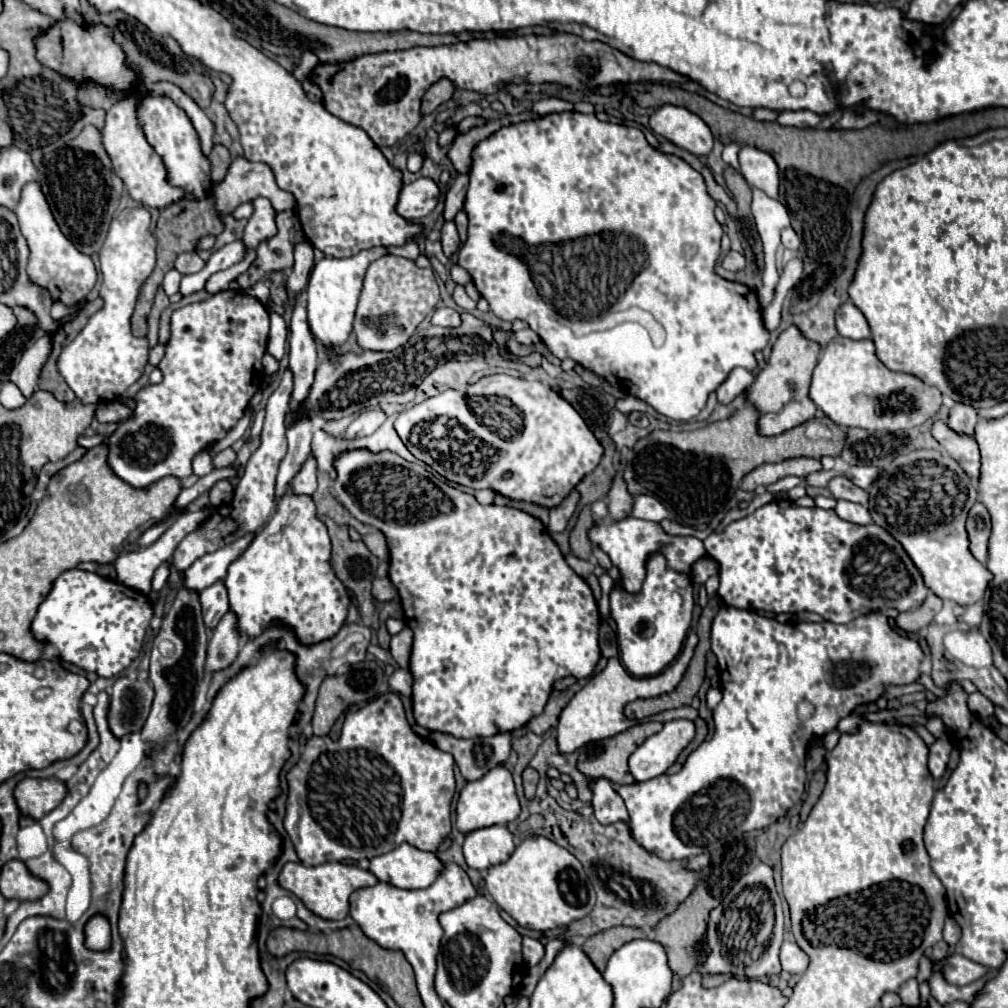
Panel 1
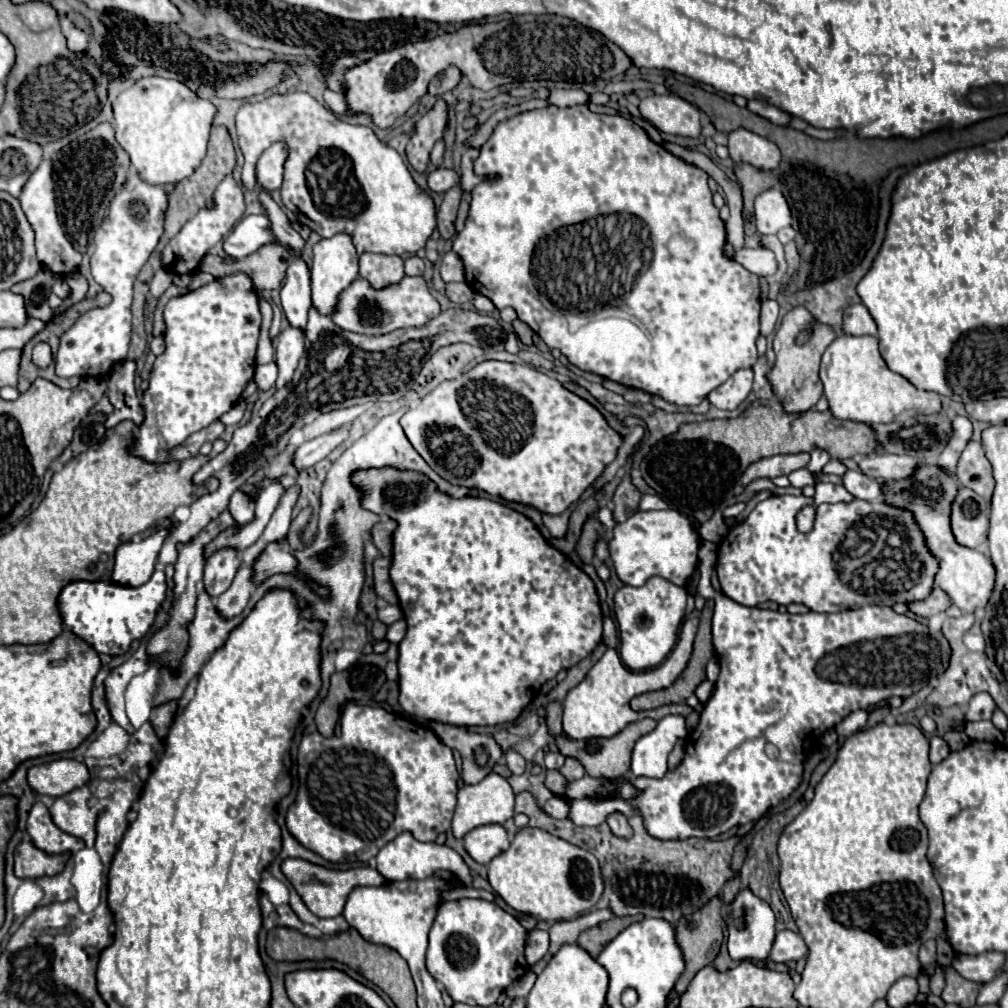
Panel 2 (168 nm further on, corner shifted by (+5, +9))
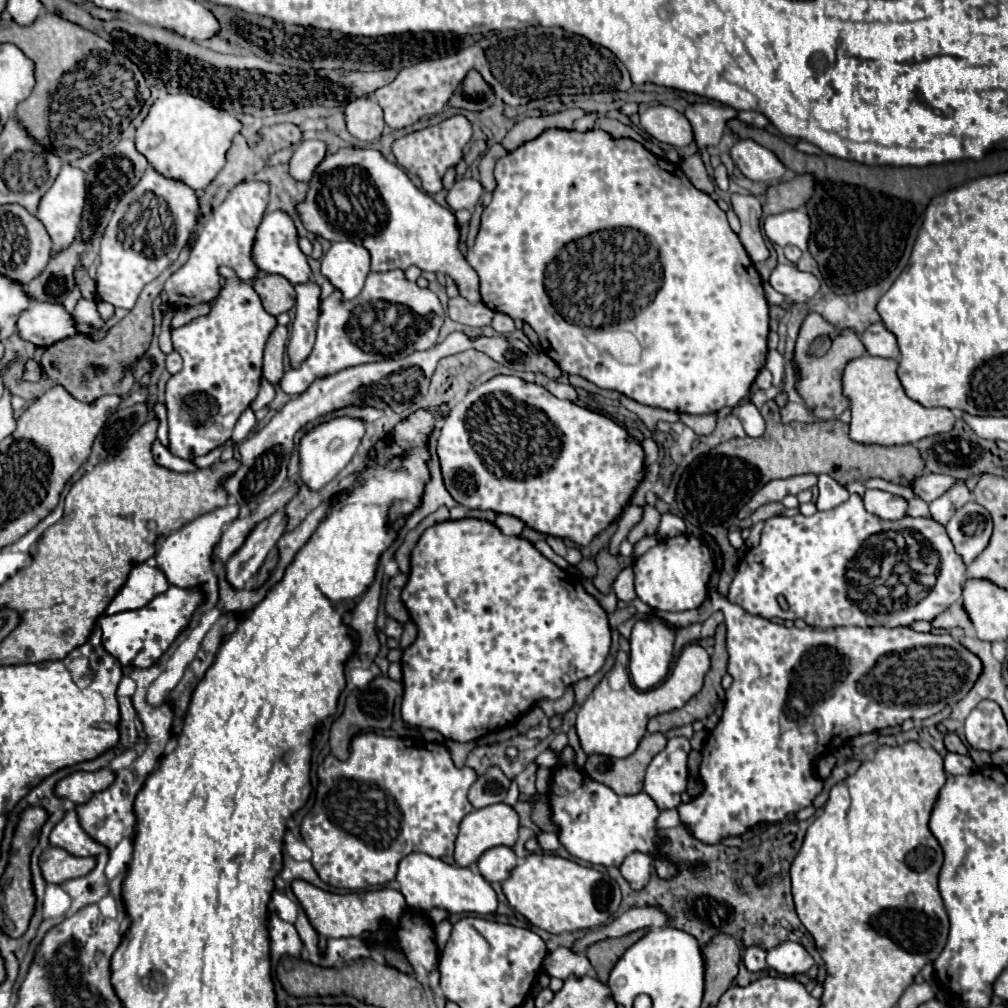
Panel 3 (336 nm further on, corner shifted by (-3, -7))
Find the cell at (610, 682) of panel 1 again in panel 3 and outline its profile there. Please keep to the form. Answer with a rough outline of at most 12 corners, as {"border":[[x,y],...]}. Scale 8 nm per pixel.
{"border":[[690,644],[652,690],[602,680],[576,718],[584,752],[630,756],[652,716],[702,690],[708,652]]}

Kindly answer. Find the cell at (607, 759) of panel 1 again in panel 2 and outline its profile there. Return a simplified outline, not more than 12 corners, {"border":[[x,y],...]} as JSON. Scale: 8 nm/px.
{"border":[[656,720],[628,724],[612,738],[564,740],[562,754],[596,778],[630,772],[630,754]]}

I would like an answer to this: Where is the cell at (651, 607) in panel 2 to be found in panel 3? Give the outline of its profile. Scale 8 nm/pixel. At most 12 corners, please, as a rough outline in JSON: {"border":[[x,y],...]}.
{"border":[[636,622],[628,672],[638,690],[668,674],[676,630]]}

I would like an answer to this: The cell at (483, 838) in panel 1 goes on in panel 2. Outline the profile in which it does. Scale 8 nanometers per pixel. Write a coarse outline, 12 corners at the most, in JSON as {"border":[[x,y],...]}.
{"border":[[486,824],[464,836],[466,852],[480,864],[508,850],[500,824]]}

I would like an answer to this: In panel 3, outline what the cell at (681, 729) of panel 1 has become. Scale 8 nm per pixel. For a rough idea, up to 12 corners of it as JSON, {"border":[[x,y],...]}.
{"border":[[686,738],[652,758],[644,792],[660,810],[680,804],[688,786]]}

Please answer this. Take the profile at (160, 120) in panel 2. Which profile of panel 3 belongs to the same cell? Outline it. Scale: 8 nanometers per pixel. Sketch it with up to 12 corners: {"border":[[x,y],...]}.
{"border":[[192,94],[158,98],[136,148],[204,190],[242,122]]}

